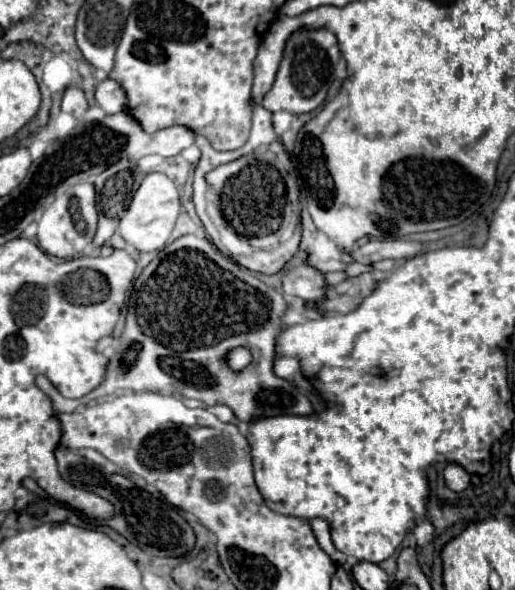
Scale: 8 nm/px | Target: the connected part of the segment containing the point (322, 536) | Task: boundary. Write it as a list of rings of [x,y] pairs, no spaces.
[[[313,518],[309,524],[311,524],[313,532],[315,532],[315,538],[319,540],[319,546],[327,552],[327,556],[329,556],[333,562],[343,564],[347,556],[341,554],[341,552],[337,552],[337,548],[333,546],[333,542],[331,542],[331,534],[329,534],[329,522],[325,522],[323,518]]]

